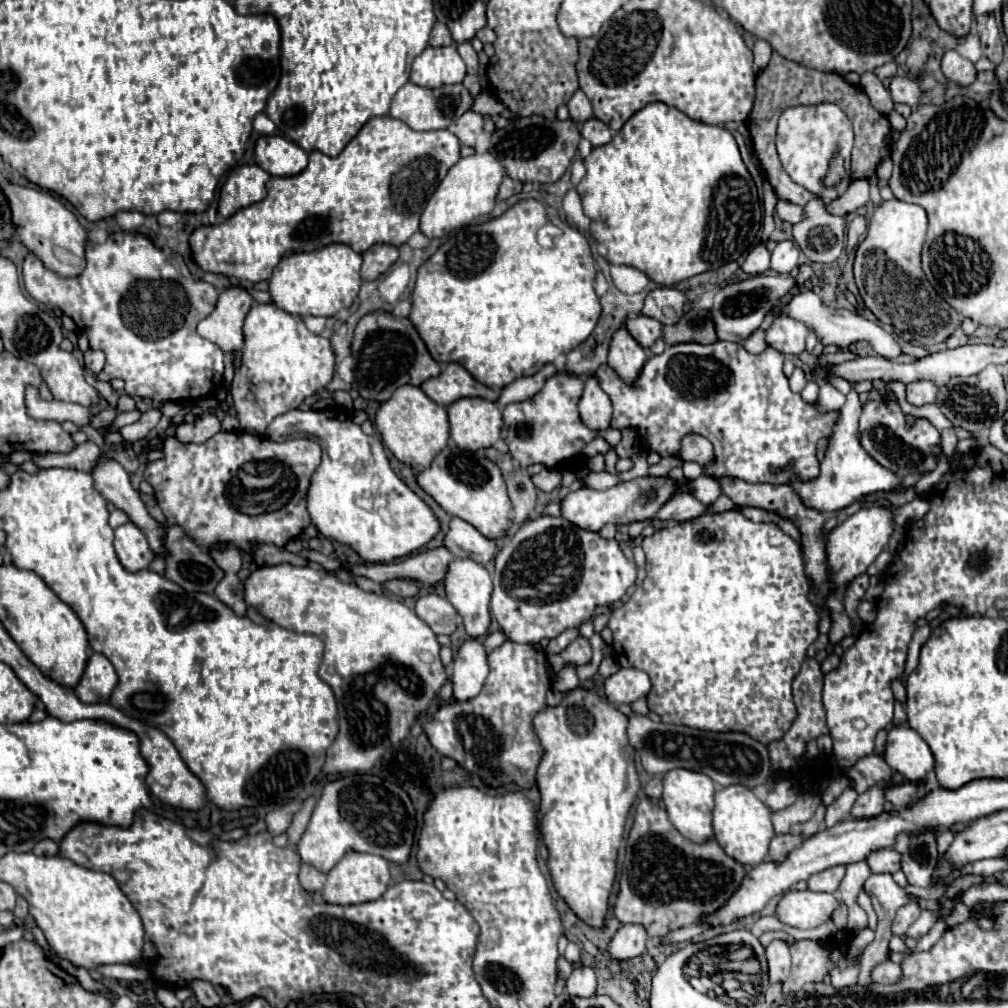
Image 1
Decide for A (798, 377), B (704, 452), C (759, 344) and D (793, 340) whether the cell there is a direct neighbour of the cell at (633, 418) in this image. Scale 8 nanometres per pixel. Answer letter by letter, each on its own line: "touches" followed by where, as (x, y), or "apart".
A: touches (791, 389)
B: touches (703, 437)
C: touches (751, 352)
D: touches (778, 351)

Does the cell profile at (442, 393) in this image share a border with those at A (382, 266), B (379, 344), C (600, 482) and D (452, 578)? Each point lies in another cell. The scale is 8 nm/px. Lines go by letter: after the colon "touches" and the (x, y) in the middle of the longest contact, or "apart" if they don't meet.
A: apart
B: touches (432, 377)
C: apart
D: apart

